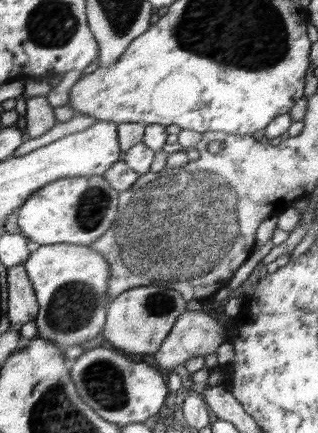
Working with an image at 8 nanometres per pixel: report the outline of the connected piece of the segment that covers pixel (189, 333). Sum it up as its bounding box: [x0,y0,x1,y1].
[155,310,228,374]

